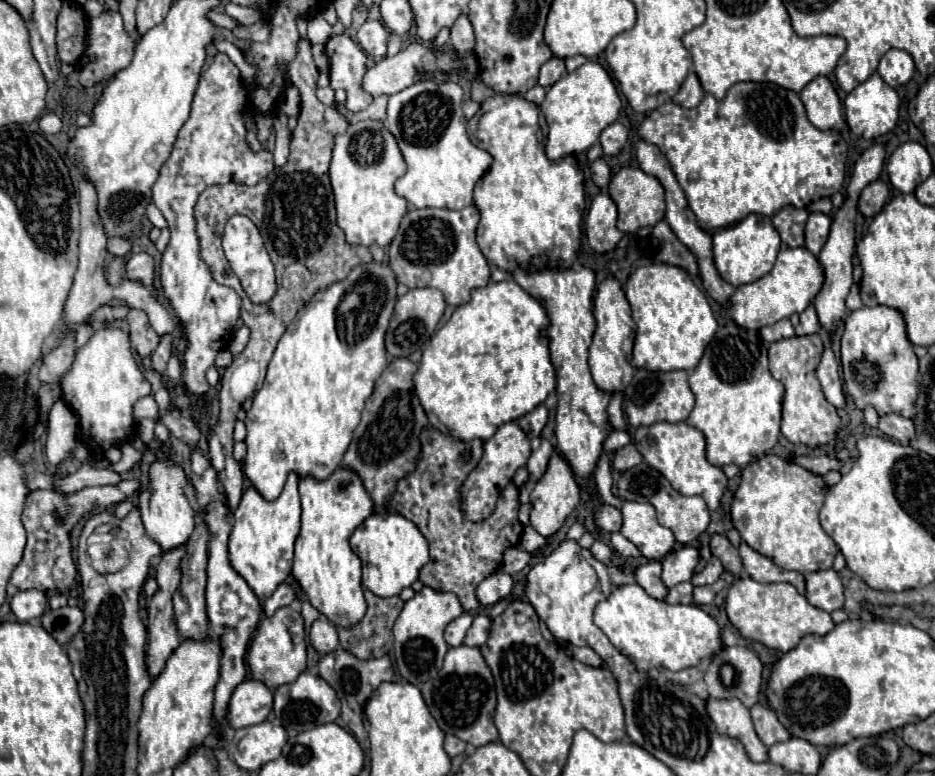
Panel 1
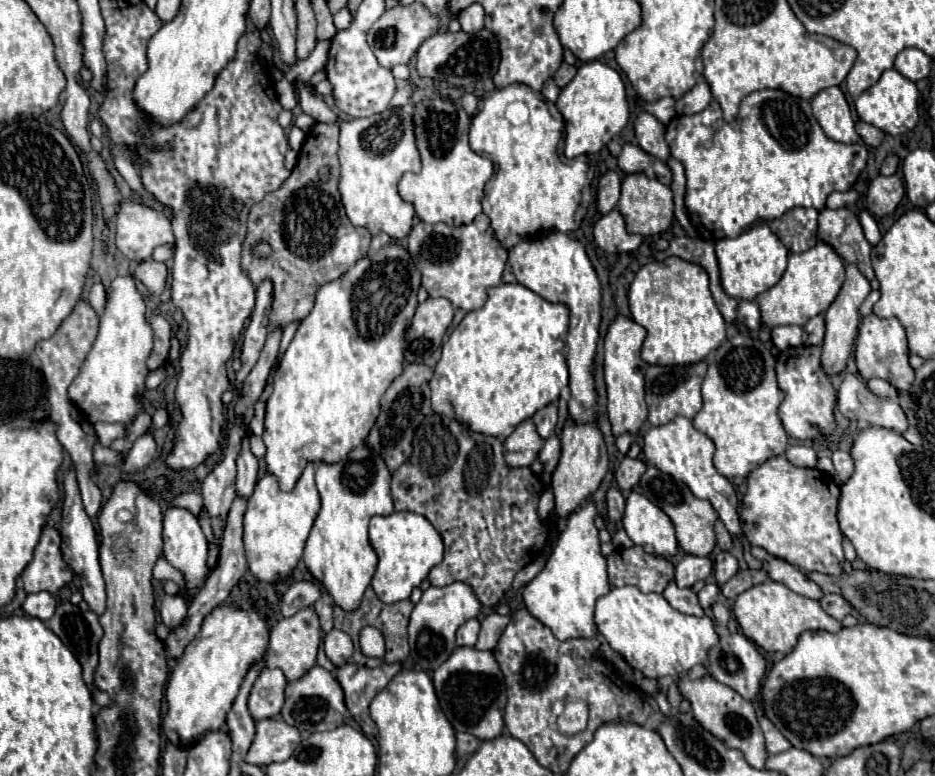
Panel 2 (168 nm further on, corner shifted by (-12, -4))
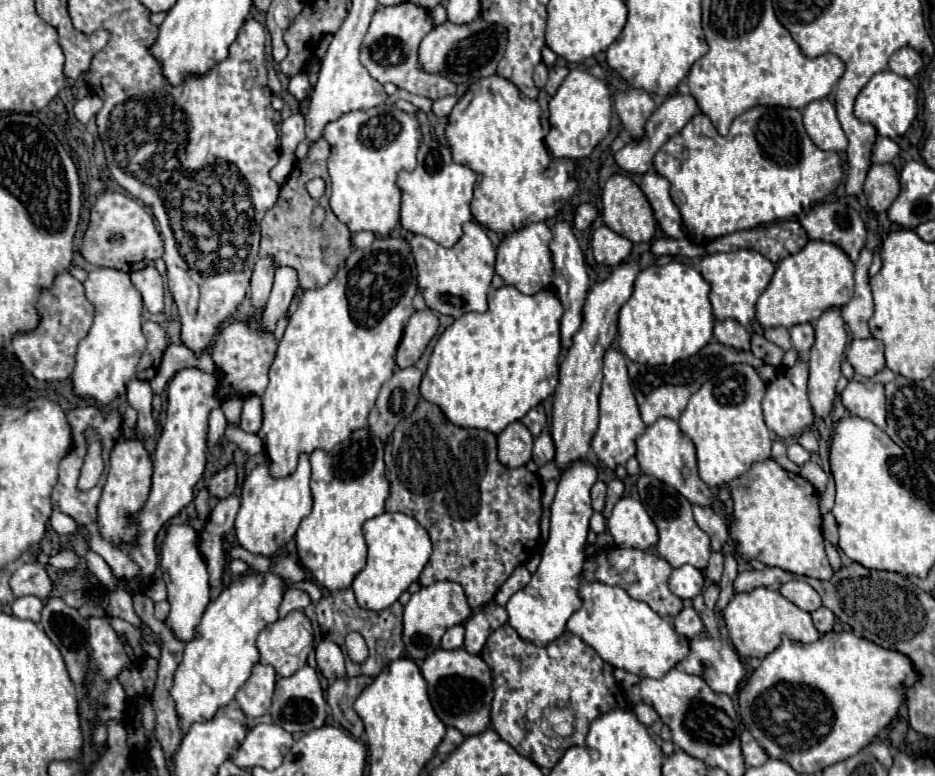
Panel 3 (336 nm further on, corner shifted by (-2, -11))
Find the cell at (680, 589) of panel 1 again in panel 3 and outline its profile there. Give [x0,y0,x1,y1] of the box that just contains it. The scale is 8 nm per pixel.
[703,583,719,609]

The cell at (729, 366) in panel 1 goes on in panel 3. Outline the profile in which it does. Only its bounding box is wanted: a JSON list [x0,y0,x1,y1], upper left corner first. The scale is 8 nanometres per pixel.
[679,365,771,487]

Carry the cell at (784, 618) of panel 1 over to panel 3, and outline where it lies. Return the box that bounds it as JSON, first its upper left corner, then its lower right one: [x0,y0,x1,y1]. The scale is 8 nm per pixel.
[723,587,819,659]

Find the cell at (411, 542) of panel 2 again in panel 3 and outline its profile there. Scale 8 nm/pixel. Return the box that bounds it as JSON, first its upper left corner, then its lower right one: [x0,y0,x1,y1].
[353,513,431,611]

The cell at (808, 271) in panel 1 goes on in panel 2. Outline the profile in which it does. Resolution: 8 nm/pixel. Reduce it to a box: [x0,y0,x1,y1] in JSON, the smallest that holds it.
[755,242,845,328]

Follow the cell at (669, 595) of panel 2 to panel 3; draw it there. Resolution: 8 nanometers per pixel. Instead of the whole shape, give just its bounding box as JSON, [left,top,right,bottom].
[673,609,703,639]

